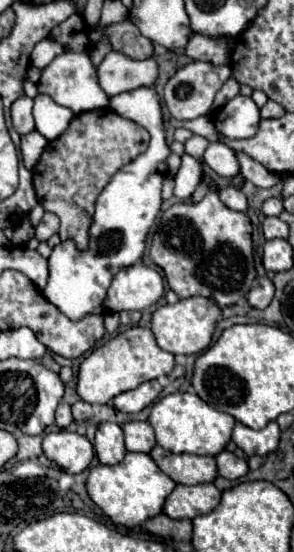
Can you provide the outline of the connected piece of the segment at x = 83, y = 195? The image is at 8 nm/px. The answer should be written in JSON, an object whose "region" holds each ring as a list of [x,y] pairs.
{"region":[[[110,108],[76,114],[68,130],[48,142],[38,164],[34,166],[36,198],[44,210],[60,218],[60,238],[72,238],[78,250],[88,248],[88,226],[94,214],[96,196],[110,182],[110,178],[138,154],[148,148],[150,134],[140,124],[118,116]]]}

